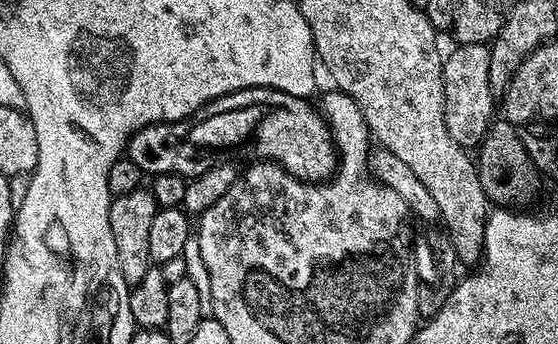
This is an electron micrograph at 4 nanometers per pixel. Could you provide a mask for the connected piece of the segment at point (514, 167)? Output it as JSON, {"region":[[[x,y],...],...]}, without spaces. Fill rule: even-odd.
{"region":[[[505,118],[495,119],[491,123],[477,147],[475,166],[480,176],[480,186],[484,189],[487,201],[493,205],[502,208],[521,206],[530,201],[538,190],[540,172],[528,156],[523,141],[516,134],[516,128]]]}

